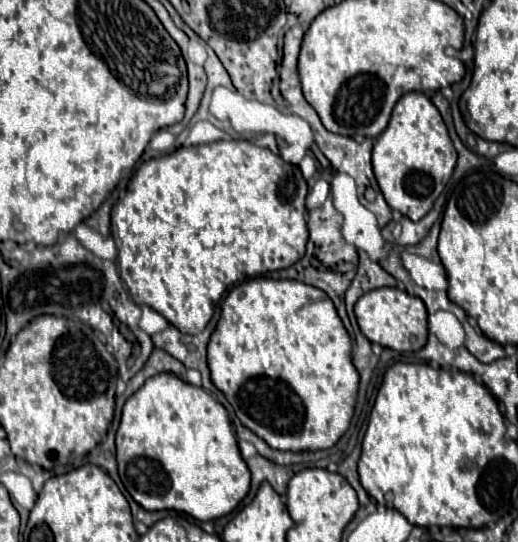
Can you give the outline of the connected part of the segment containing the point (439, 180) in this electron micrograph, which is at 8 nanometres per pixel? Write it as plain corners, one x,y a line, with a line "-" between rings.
422,92
404,94
396,102
390,122
376,138
372,150
374,176
388,206
418,222
422,216
426,216
434,200
444,190
454,172
454,166
456,150
438,108

